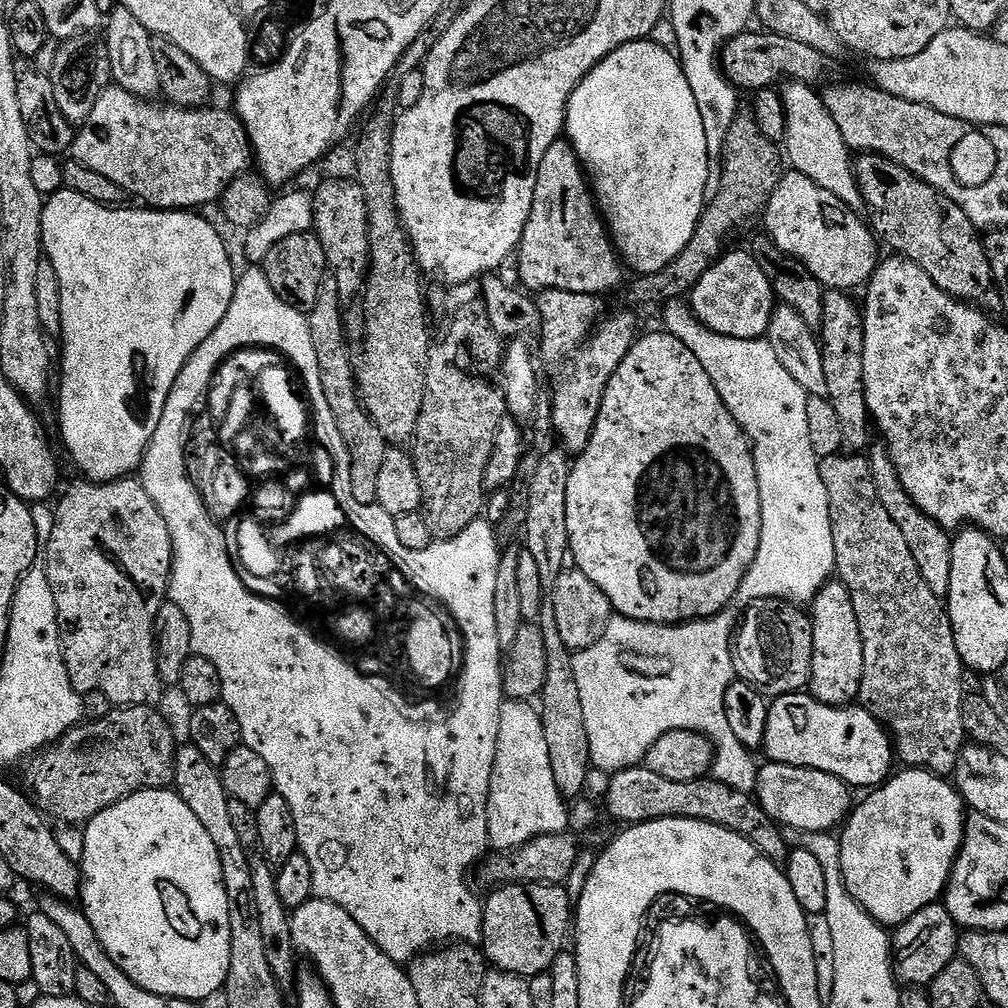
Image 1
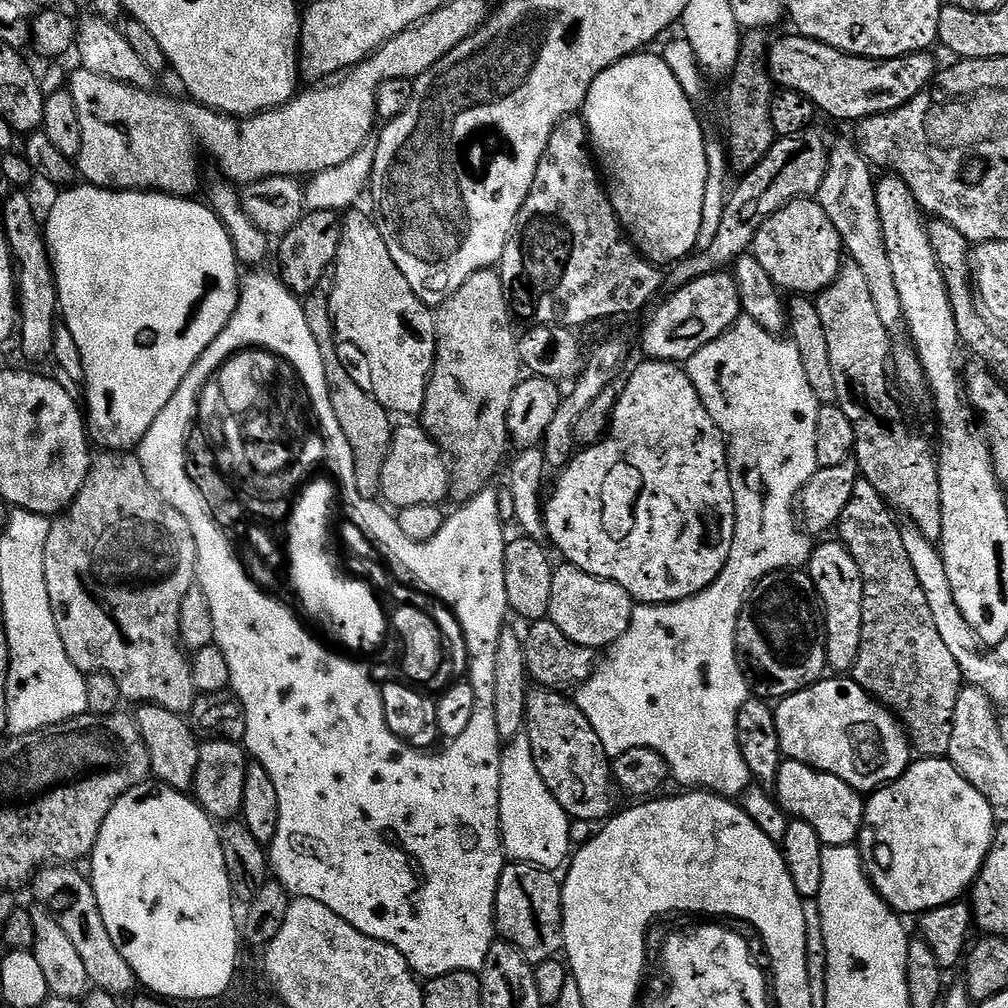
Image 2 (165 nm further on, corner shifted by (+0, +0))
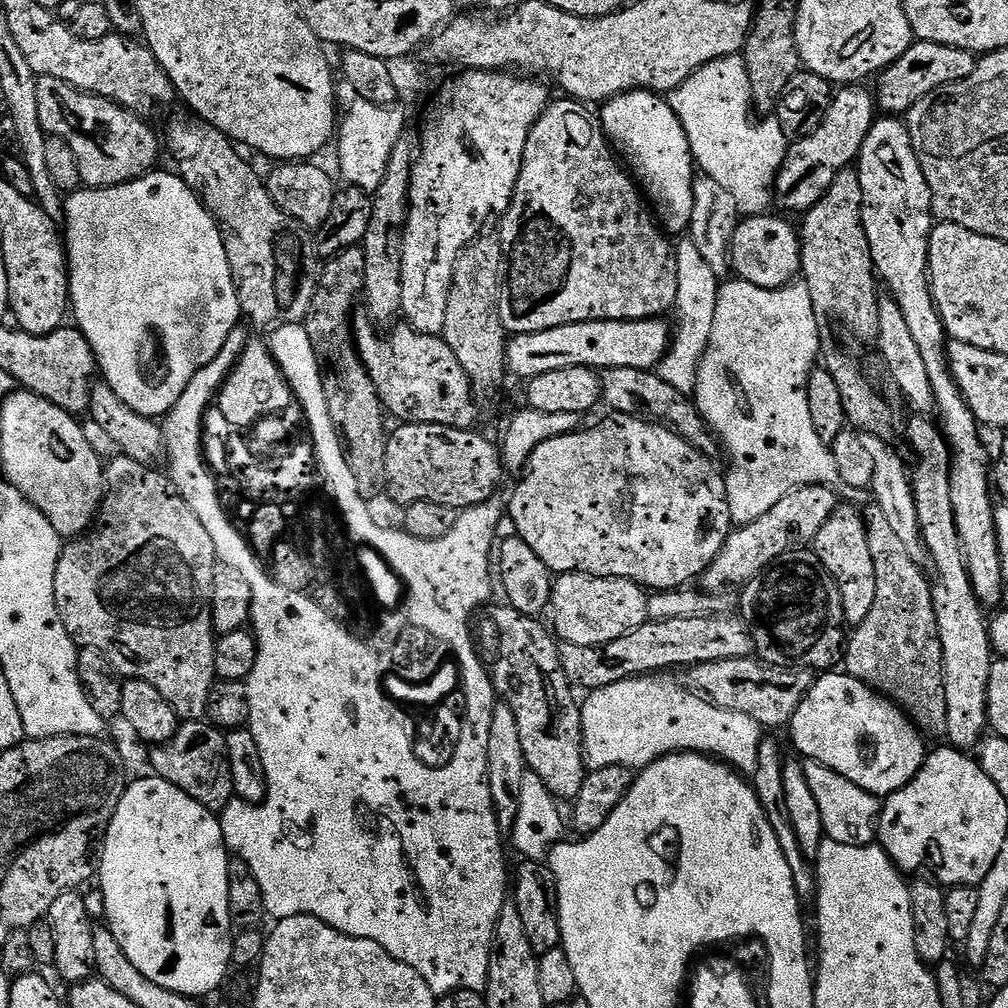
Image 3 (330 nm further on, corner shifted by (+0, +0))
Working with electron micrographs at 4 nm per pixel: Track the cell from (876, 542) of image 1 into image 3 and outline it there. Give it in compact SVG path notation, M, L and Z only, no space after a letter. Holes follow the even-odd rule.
M875 502L869 503L862 515L878 590L870 614L866 614L847 641L843 667L847 675L891 700L925 737L943 737L948 731L944 663L929 577L924 577L921 565L906 550Z

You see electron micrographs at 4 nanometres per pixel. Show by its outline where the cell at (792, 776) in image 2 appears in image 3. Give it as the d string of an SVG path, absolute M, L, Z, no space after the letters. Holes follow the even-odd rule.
M811 762L804 764L806 783L818 801L818 810L822 813L822 826L825 837L834 842L842 842L842 846L866 846L873 843L878 836L881 801L872 796L862 786L854 786L850 778L842 778L842 774L834 774L821 764Z

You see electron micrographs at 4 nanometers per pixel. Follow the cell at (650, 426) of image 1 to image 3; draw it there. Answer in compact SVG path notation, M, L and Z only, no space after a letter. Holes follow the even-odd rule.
M608 414L601 424L593 428L585 427L583 430L566 433L558 437L550 437L542 442L537 449L530 454L526 465L526 473L520 480L520 485L512 492L512 501L506 504L506 516L512 519L515 535L520 537L553 574L565 572L585 572L588 576L621 576L623 580L632 580L645 590L656 592L671 592L683 589L692 579L703 577L704 571L714 562L714 558L722 550L729 532L734 525L730 518L730 506L726 498L726 486L724 485L725 473L720 472L712 465L713 457L700 452L690 442L684 440L671 428L664 427L659 422L642 420L638 416L622 416Z

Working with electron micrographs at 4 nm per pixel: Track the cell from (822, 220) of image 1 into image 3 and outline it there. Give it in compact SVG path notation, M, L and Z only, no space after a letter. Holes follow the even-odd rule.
M746 216L737 224L732 235L730 268L746 284L763 288L785 288L801 275L800 233L797 225L780 216Z

